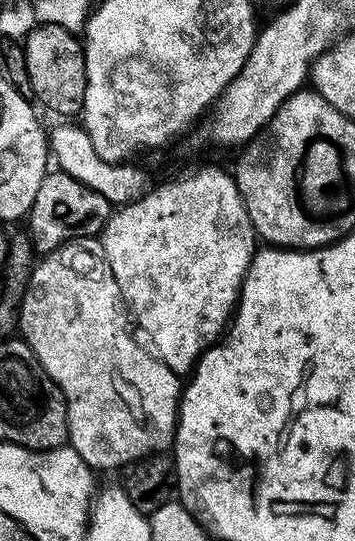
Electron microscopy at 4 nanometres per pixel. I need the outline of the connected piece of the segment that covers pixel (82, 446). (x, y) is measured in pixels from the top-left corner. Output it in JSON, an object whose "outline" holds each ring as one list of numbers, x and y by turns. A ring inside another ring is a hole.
{"outline":[[69,243,61,245,59,249,41,256,37,260,36,270,32,273,32,284,29,285,20,308,18,329,23,339,28,342,28,346,32,348,35,364,42,370,43,376,51,380,59,389,61,395,64,396,64,402,68,408,68,445,70,448,78,451,78,455,82,455,82,459,93,471,101,471,100,469,117,469,117,471,120,471,131,465,132,462,139,461,142,457,151,457,161,451,168,451,173,448,176,439,176,422,180,420,182,381,173,369,166,367,164,362,149,352,147,348,144,350,128,334,129,322,127,320,125,320,126,322,123,321,123,317,126,317,126,306,124,298,120,296,118,291,118,283,112,277,110,267,104,262,103,256,99,252,91,253,84,245,87,244]]}

